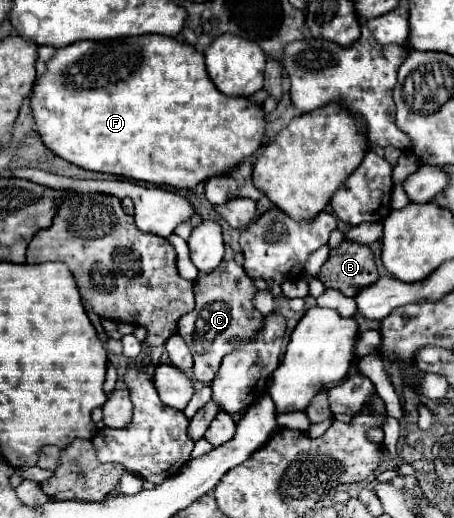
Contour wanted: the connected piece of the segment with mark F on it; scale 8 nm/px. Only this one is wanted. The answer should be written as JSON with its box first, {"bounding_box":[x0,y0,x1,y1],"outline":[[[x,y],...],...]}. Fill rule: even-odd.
{"bounding_box":[31,34,265,190],"outline":[[[145,34],[145,36],[133,36],[133,38],[121,38],[121,40],[99,40],[99,42],[81,40],[65,48],[57,48],[53,58],[45,64],[45,72],[35,80],[33,94],[31,94],[31,110],[33,110],[33,118],[35,118],[35,126],[41,142],[63,160],[85,170],[107,172],[115,176],[125,176],[129,180],[167,184],[167,186],[187,188],[187,190],[193,190],[199,182],[205,182],[211,176],[227,174],[231,168],[239,164],[239,160],[253,156],[261,148],[261,138],[265,132],[265,114],[261,106],[251,104],[249,98],[231,98],[221,94],[205,70],[203,54],[197,52],[193,46],[179,42],[177,38],[169,38],[161,34]]]}

